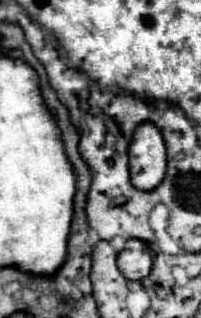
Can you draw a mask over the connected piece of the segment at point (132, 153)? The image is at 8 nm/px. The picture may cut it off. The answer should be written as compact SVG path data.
M145 121L135 129L133 141L129 145L129 169L131 183L143 191L155 189L165 177L165 141L155 123Z

